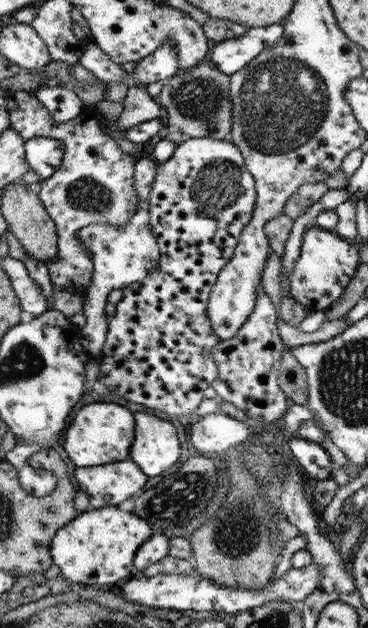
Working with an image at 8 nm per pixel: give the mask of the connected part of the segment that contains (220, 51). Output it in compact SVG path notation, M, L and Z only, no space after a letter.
M268 25L265 27L248 27L243 35L225 39L213 47L211 61L225 75L243 70L263 50L276 44L284 36L284 27Z

